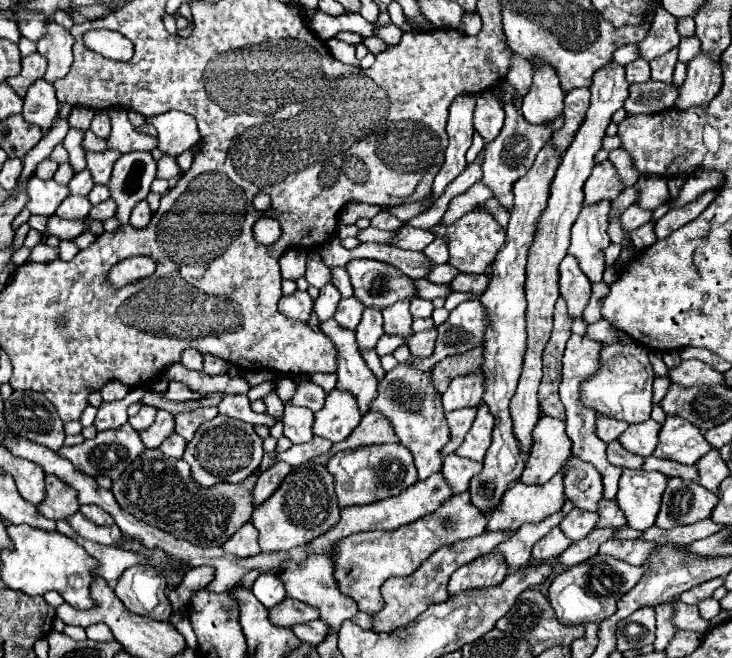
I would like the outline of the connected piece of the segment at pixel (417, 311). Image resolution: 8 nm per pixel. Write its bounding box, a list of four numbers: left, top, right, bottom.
[410,298,434,318]

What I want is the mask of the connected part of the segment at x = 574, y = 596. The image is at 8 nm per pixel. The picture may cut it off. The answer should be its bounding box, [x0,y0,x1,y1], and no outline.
[548,554,646,626]

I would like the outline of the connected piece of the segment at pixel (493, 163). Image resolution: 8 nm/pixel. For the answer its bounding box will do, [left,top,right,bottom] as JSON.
[482,103,553,210]

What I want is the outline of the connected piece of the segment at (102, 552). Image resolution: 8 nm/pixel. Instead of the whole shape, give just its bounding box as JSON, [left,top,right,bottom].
[56,520,148,582]

